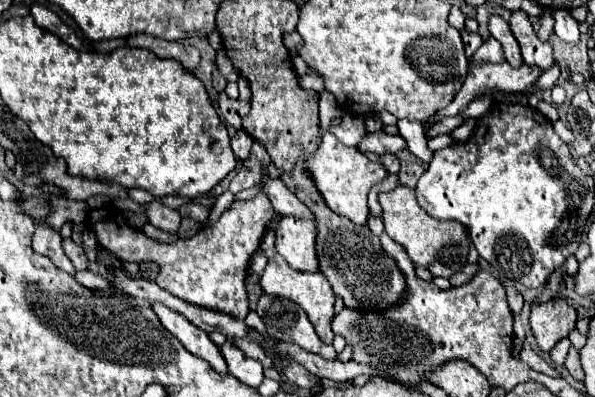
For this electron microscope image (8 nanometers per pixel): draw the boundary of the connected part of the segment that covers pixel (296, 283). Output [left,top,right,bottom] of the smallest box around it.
[260,253,334,343]

